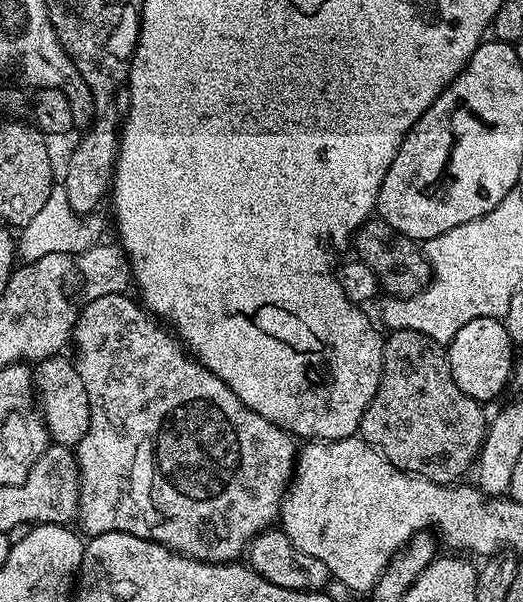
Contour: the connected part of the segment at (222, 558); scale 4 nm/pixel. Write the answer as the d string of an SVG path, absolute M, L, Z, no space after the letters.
M123 293L121 295L105 295L104 297L96 297L96 301L85 304L79 310L77 319L74 322L74 329L72 332L72 347L74 343L74 351L78 354L76 358L76 366L80 373L80 381L84 381L84 389L88 392L88 401L90 402L90 420L88 421L88 433L84 433L82 440L78 442L76 448L76 482L78 485L78 514L76 516L76 523L79 523L84 530L87 531L87 536L93 537L95 535L103 535L109 531L123 531L129 535L135 535L141 539L150 539L153 543L164 545L170 551L176 551L180 555L187 555L190 559L198 559L201 563L233 563L243 558L244 552L249 548L250 543L261 531L273 528L276 520L279 518L282 510L282 501L286 498L286 488L292 482L292 476L296 466L296 446L295 440L291 438L287 432L283 431L281 427L276 426L272 421L268 421L264 417L260 417L260 413L256 413L252 409L248 409L248 405L244 405L240 401L240 397L236 397L236 393L232 393L232 389L228 389L228 385L224 385L224 381L220 381L220 377L216 377L207 367L203 367L181 342L155 316L151 315L145 307L134 303L130 300L129 294Z

